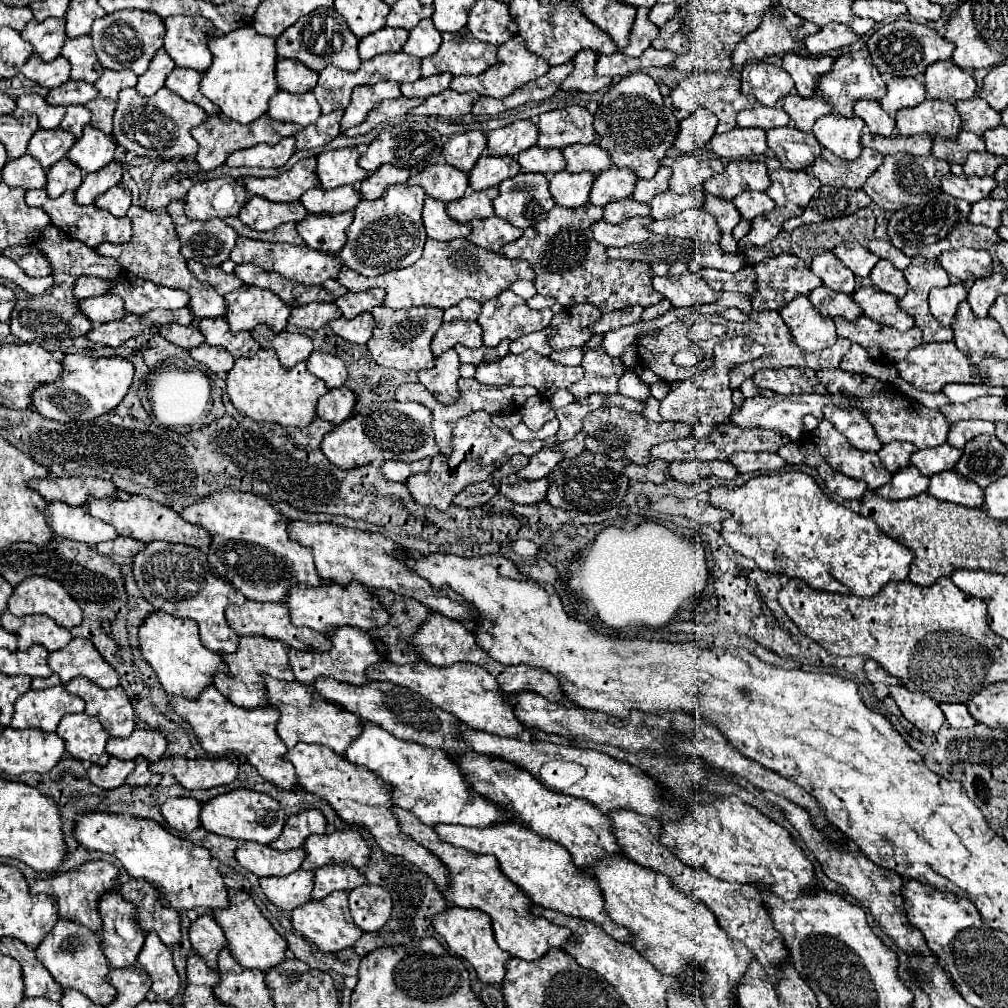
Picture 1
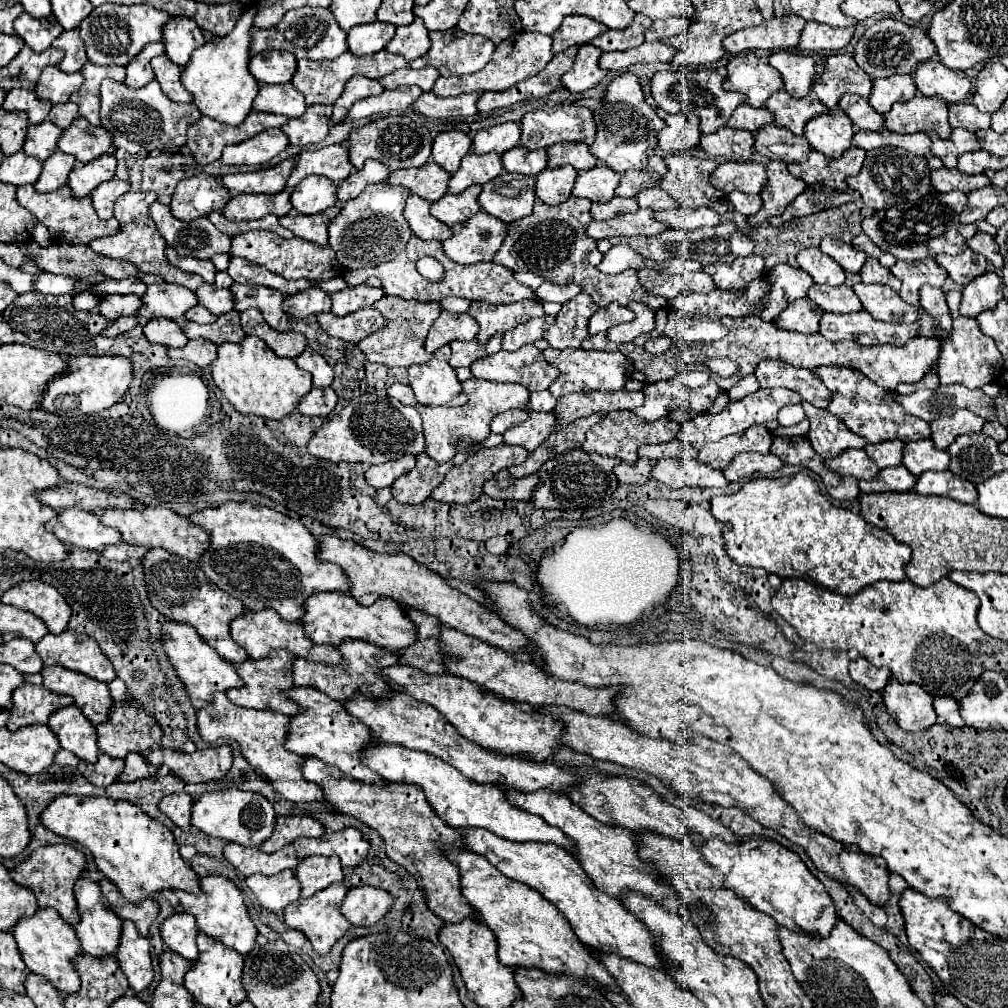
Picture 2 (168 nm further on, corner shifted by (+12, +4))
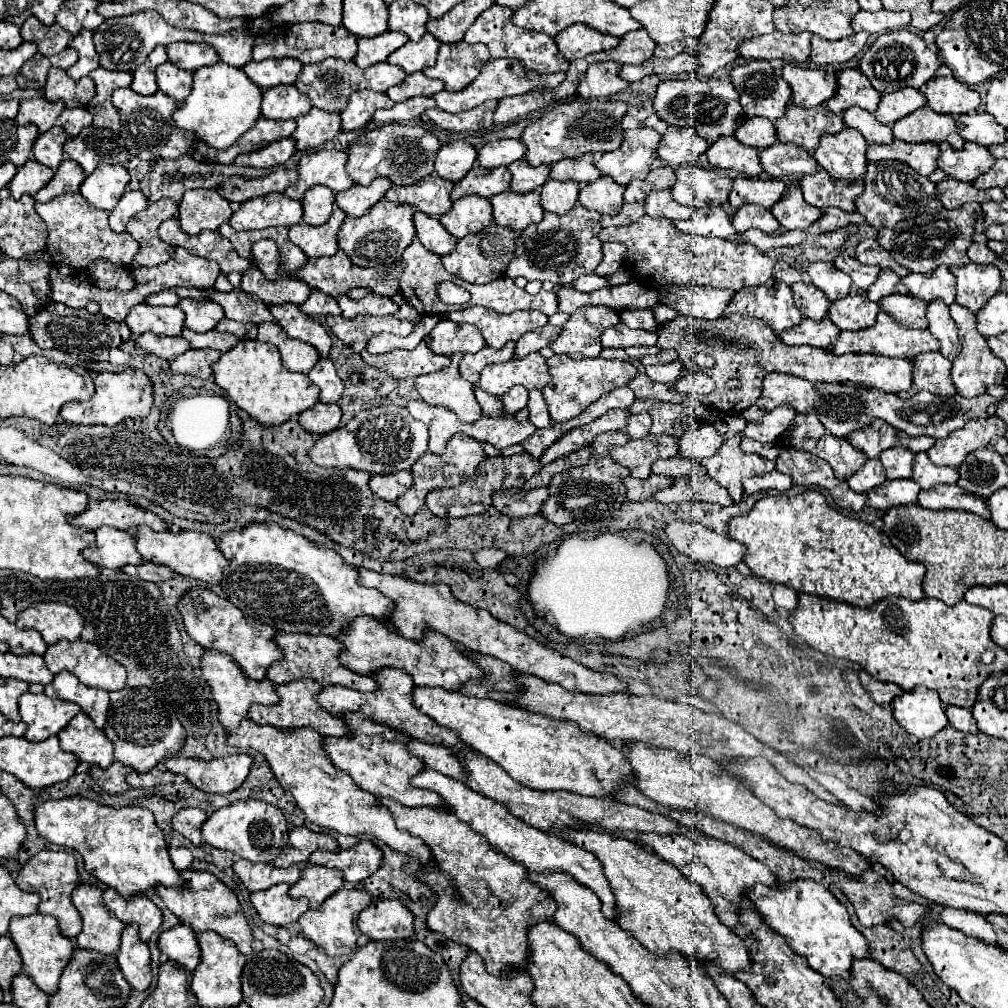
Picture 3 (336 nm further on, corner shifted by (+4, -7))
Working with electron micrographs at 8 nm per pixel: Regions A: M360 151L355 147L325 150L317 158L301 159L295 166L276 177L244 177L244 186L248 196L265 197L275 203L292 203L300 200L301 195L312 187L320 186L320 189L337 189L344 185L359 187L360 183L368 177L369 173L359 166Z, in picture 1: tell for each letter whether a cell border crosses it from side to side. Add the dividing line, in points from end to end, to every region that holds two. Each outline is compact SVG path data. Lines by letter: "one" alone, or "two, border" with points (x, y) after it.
A: two, border (316, 158), (315, 171), (319, 185)

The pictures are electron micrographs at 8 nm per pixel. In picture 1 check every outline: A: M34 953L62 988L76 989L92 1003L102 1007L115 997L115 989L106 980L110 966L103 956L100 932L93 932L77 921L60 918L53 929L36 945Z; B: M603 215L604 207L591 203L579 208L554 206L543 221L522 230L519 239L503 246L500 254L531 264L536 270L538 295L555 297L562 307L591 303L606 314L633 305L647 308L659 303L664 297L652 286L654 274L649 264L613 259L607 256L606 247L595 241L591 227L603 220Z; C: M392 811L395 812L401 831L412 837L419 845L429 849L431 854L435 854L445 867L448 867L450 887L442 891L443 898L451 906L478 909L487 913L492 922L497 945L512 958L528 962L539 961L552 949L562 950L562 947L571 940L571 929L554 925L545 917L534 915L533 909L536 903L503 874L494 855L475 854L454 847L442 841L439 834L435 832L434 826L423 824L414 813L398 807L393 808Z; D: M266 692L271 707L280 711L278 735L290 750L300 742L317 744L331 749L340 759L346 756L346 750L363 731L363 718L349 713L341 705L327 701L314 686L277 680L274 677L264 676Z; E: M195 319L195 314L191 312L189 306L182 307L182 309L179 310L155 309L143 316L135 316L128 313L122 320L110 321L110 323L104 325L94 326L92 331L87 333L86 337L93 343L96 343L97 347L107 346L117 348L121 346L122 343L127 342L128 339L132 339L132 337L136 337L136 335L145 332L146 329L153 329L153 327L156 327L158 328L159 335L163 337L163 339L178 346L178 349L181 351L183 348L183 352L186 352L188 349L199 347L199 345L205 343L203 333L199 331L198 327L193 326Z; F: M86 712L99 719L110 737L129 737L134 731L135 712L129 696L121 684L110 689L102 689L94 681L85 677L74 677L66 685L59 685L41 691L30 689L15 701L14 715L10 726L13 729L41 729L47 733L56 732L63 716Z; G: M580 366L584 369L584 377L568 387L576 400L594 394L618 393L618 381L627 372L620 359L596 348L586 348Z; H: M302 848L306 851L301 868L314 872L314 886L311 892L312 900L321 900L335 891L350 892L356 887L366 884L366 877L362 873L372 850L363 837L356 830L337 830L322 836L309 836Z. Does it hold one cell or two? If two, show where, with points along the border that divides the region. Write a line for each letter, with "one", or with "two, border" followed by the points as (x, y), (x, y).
A: one
B: one
C: one
D: one
E: two, border (192, 325), (170, 322), (161, 324), (158, 328)
F: two, border (64, 685), (68, 692), (76, 694), (84, 702), (84, 711)
G: one
H: two, border (360, 870), (349, 864), (331, 863), (319, 866), (313, 871)

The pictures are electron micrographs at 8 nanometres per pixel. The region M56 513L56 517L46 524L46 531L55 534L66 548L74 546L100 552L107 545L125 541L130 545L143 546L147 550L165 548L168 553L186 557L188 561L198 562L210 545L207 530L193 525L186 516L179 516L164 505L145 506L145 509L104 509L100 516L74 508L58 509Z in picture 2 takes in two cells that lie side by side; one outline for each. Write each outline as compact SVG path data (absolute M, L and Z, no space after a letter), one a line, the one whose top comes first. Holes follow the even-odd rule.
M167 506L150 507L145 509L104 509L99 520L107 527L112 527L122 535L122 541L135 546L143 546L147 550L152 548L165 548L168 553L186 557L188 561L198 562L203 552L210 545L207 530L190 523L186 516L179 516Z
M74 508L58 509L56 513L46 524L46 531L55 534L66 548L74 546L100 552L107 545L122 543L122 535L103 525L94 513Z

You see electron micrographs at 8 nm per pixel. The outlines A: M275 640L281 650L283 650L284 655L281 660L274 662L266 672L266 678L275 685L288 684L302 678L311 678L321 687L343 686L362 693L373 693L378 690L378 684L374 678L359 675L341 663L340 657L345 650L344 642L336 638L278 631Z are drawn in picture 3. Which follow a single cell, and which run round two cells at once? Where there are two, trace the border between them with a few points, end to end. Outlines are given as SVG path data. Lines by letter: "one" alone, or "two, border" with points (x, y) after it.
A: one

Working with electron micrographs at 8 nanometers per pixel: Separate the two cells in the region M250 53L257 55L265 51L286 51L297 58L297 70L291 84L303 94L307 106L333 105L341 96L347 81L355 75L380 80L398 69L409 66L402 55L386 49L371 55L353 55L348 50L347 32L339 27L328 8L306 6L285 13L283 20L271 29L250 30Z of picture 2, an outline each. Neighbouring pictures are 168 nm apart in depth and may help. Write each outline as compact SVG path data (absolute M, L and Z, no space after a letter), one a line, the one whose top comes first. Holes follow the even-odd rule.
M306 6L285 13L283 20L271 29L250 30L250 53L257 55L265 51L286 51L299 59L313 61L332 60L348 50L347 32L339 27L337 20L328 8Z
M386 49L377 51L375 54L362 56L353 55L353 53L350 53L350 51L347 50L343 55L332 60L297 60L297 70L291 84L297 91L303 94L307 106L317 104L333 105L333 103L337 101L337 98L341 96L341 93L343 93L345 85L351 77L361 75L370 79L380 80L382 77L408 66L409 62L407 62L402 55L390 53L390 51L387 51Z

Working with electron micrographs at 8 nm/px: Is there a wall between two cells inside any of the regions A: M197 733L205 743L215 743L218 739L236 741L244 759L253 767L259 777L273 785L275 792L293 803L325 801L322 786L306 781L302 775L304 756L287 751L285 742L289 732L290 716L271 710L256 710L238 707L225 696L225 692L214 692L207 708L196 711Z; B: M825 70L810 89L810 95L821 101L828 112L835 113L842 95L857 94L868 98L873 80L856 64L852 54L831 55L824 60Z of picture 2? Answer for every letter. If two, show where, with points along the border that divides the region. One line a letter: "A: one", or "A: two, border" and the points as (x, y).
A: one
B: one

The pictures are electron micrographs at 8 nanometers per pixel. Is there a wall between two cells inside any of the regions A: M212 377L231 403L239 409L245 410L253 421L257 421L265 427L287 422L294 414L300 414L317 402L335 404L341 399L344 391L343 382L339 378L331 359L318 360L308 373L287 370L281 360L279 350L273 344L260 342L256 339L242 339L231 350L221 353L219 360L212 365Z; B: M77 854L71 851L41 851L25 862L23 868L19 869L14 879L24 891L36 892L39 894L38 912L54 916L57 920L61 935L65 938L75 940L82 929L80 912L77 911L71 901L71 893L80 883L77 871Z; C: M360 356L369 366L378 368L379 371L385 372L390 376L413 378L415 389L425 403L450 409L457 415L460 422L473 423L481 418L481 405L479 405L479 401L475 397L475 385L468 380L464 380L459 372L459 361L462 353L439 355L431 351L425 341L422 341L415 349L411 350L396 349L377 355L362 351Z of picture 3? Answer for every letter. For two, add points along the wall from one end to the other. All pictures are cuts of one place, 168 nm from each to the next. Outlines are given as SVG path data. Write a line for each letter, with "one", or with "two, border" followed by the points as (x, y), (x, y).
A: two, border (308, 373), (307, 376), (319, 389), (319, 401)
B: one
C: two, border (451, 355), (449, 363), (444, 367), (413, 378)

